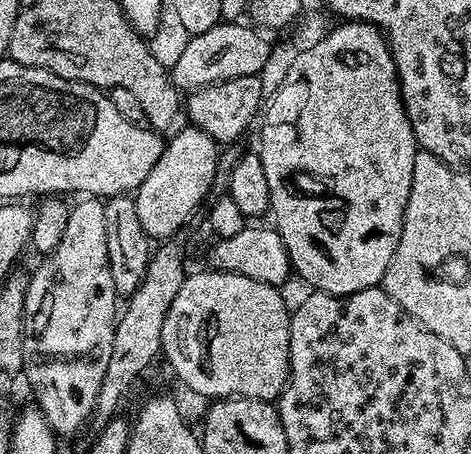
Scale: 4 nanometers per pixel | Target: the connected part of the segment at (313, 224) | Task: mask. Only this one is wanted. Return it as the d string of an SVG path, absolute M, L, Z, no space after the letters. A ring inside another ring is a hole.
M354 20L344 21L343 26L336 28L328 29L327 36L322 38L317 44L313 44L313 48L308 50L299 50L296 53L296 58L292 60L291 67L287 70L287 75L283 78L283 83L275 90L275 95L271 98L271 103L266 103L265 109L262 111L261 120L263 116L263 143L257 147L257 153L261 164L265 168L265 180L269 180L269 196L271 197L271 209L270 213L275 214L275 222L273 222L274 229L278 230L281 240L283 241L283 247L287 249L287 254L291 258L291 263L293 265L294 271L300 274L305 281L311 285L311 288L314 288L316 291L322 292L324 294L338 294L340 296L344 294L352 294L353 292L361 292L362 290L368 290L370 286L379 286L383 281L385 276L385 268L389 268L389 260L393 260L393 252L397 252L397 240L401 240L401 232L403 231L403 221L405 220L405 208L409 204L409 192L411 191L411 185L413 184L413 160L417 153L417 143L415 140L415 133L411 127L411 122L407 119L407 107L403 105L403 92L399 86L399 71L395 67L395 58L392 54L383 54L383 49L386 48L389 43L385 37L384 31L376 27L371 22L356 22ZM297 138L297 148L289 148L289 139ZM295 172L303 172L305 178L313 174L313 180L309 180L309 190L313 191L313 196L301 196L300 198L293 198L288 194L290 186L295 184Z

